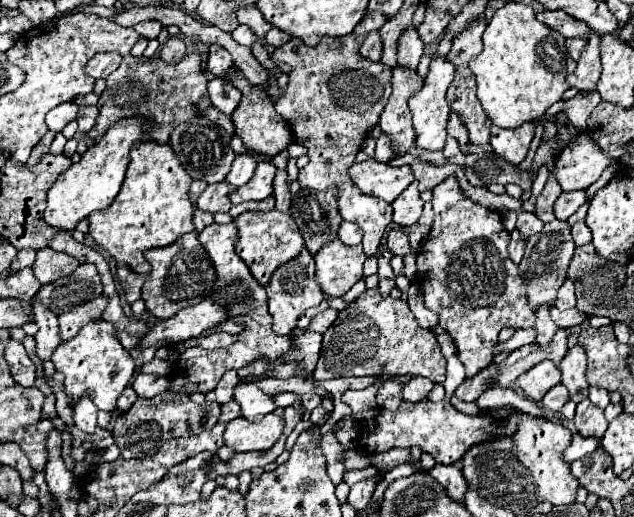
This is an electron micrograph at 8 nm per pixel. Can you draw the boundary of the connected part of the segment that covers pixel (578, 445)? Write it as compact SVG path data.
M572 435L572 443L564 449L564 461L566 463L572 463L574 459L580 459L584 455L590 455L592 451L598 449L598 443L596 439L592 437L582 437L582 435Z

